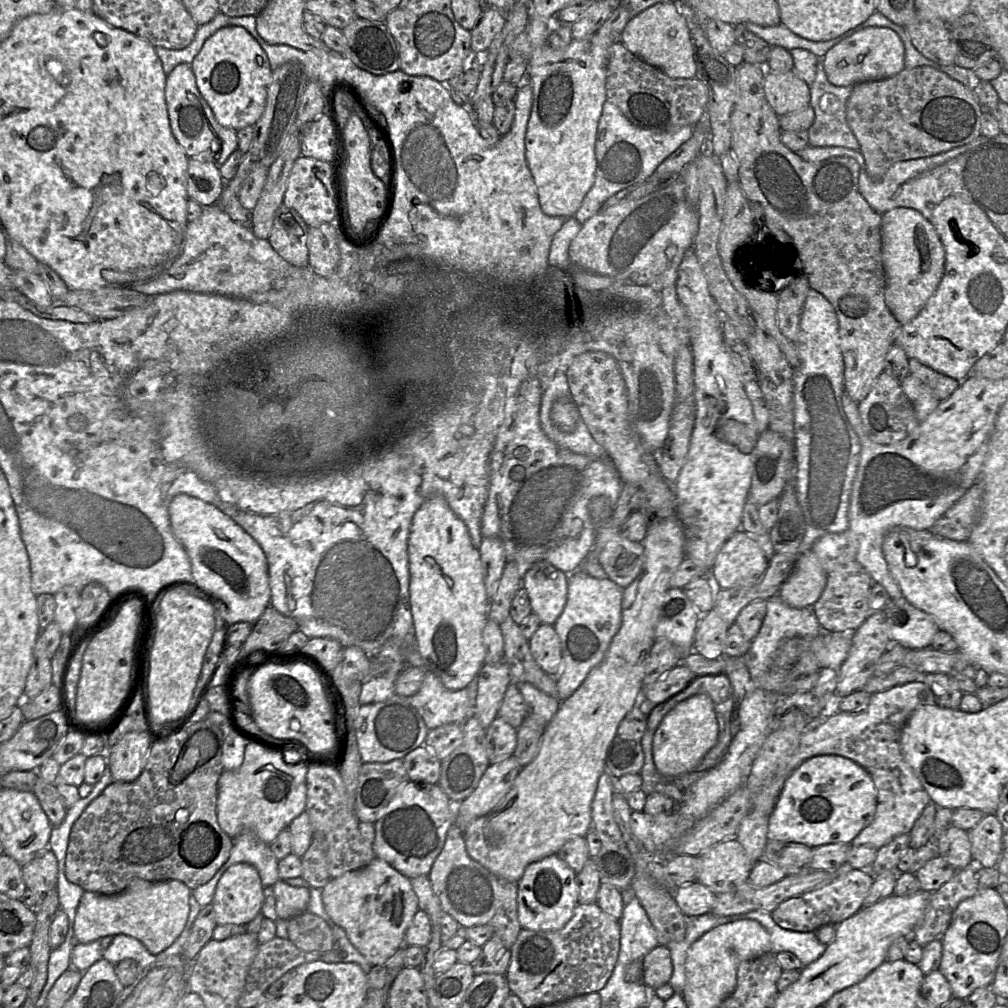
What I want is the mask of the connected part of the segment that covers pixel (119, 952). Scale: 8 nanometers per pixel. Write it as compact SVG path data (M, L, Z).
M192 892L189 898L189 906L190 912L182 934L170 947L168 947L162 953L152 954L136 938L125 934L119 934L112 938L108 948L103 951L103 958L114 965L123 959L133 959L137 962L141 970L139 979L143 978L153 967L151 965L160 963L169 956L181 954L182 948L189 937L192 925L194 924L194 921L196 920L196 917L201 910L201 906L192 895Z

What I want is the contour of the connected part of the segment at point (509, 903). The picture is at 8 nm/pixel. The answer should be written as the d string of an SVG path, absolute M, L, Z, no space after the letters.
M453 824L442 851L427 875L441 909L465 928L490 925L494 935L511 949L522 927L517 916L518 883L504 880L473 860L467 850L462 829Z

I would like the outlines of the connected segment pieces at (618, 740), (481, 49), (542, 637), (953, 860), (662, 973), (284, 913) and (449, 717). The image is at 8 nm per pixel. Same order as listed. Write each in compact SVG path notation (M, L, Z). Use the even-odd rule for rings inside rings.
M616 735L606 756L606 770L613 778L640 773L643 764L644 753L641 742Z
M485 7L478 24L471 32L471 50L476 55L483 55L493 40L500 34L506 23L506 14L498 9Z
M542 624L529 639L536 663L549 675L557 677L562 669L561 642L554 626Z
M950 826L936 843L938 856L944 858L956 870L972 864L971 841L968 831Z
M658 945L643 958L643 983L653 990L669 983L672 960L667 947Z
M284 880L273 885L276 912L281 920L289 920L305 911L310 901L309 890L305 887L292 887Z
M428 670L419 691L407 698L423 718L428 730L450 723L463 724L470 716L466 689L449 690Z

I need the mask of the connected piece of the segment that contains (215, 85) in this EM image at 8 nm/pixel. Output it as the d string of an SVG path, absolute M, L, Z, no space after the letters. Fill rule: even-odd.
M244 27L217 30L205 41L191 66L197 87L220 125L239 131L261 118L273 72L267 54Z

